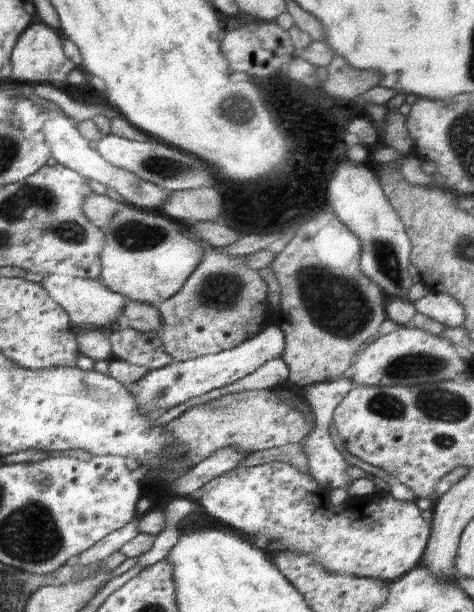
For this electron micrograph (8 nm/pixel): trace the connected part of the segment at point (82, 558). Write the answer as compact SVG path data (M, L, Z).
M135 517L132 521L129 521L124 525L124 527L109 533L98 543L89 547L86 551L83 551L78 557L76 557L76 561L81 566L87 566L88 564L102 561L105 557L120 550L128 540L134 539L138 534L139 519Z

